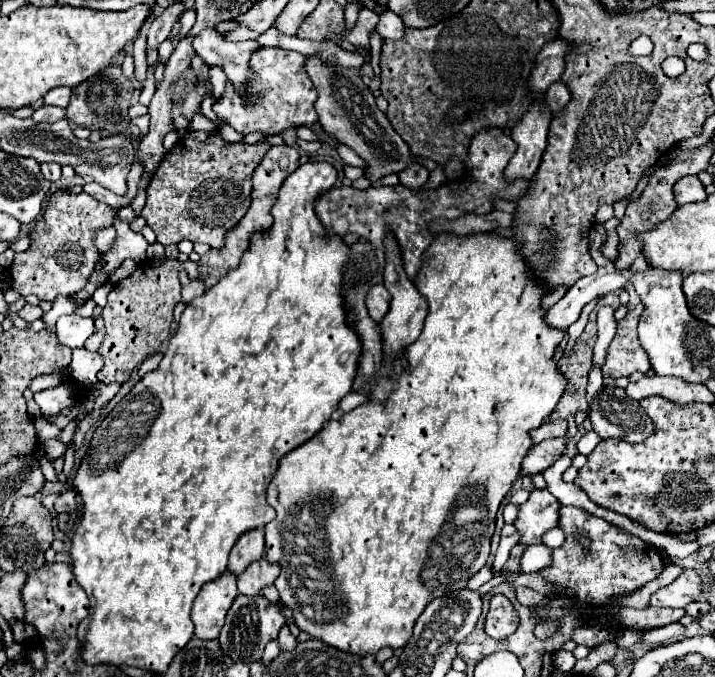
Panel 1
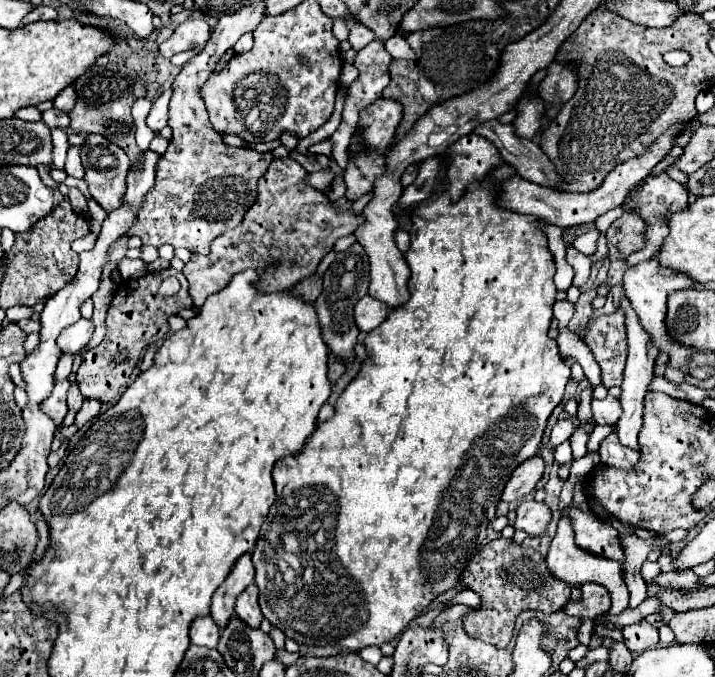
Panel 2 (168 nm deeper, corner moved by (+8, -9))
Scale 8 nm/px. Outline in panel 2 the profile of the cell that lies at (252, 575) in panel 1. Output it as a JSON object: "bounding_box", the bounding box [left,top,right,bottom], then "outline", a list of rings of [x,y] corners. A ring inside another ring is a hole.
{"bounding_box":[235,584,263,628],"outline":[[[251,584],[245,588],[245,592],[237,598],[237,606],[235,606],[235,614],[239,620],[243,620],[247,626],[251,628],[259,628],[263,616],[261,616],[261,610],[259,610],[259,604],[257,604],[257,598],[259,598],[259,592],[257,592],[257,586]]]}

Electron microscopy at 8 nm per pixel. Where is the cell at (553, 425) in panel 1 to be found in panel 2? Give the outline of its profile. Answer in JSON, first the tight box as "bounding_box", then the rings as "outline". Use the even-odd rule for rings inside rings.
{"bounding_box":[549,418,577,448],"outline":[[[569,418],[559,420],[559,422],[553,426],[553,430],[551,430],[549,444],[551,444],[553,448],[557,448],[561,442],[565,442],[565,440],[571,438],[571,434],[575,432],[575,428],[577,428],[577,426],[573,424],[573,420],[569,420]]]}

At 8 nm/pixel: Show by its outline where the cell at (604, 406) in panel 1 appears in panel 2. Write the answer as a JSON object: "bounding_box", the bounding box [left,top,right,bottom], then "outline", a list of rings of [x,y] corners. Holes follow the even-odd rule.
{"bounding_box":[599,434,639,470],"outline":[[[611,434],[601,442],[599,456],[603,464],[619,470],[631,470],[639,462],[639,454],[635,450],[627,450],[625,446],[621,446],[617,440],[617,434]]]}

